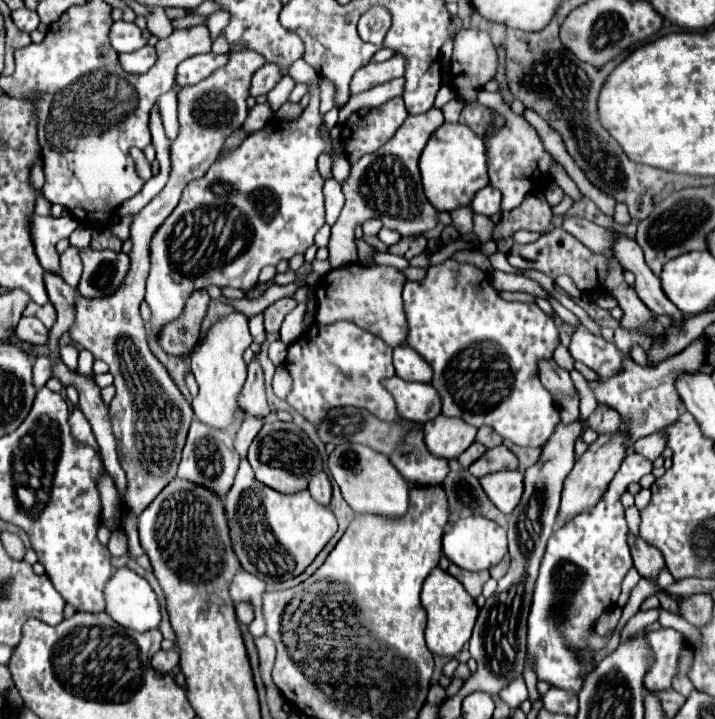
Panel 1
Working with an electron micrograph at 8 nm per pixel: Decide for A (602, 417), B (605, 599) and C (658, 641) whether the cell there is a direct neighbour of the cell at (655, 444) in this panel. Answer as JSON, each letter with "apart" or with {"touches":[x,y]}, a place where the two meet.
{"A":"apart","B":{"touches":[641,455]},"C":"apart"}

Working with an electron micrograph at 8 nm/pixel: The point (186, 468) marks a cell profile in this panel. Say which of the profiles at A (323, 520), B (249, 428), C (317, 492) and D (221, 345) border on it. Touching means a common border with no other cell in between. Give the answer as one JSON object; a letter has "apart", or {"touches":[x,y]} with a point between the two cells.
{"A":{"touches":[229,489]},"B":{"touches":[233,446]},"C":"apart","D":{"touches":[209,426]}}

